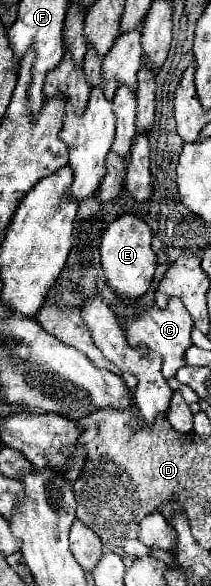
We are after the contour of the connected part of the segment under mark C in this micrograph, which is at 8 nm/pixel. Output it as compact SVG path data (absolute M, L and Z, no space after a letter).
M170 298L166 308L150 306L142 314L132 316L132 318L122 318L122 326L126 332L126 340L130 346L142 348L142 350L152 350L162 356L162 374L164 378L172 378L176 370L184 364L184 354L186 348L192 344L190 342L190 332L192 332L192 318L188 310L184 308L180 298Z

